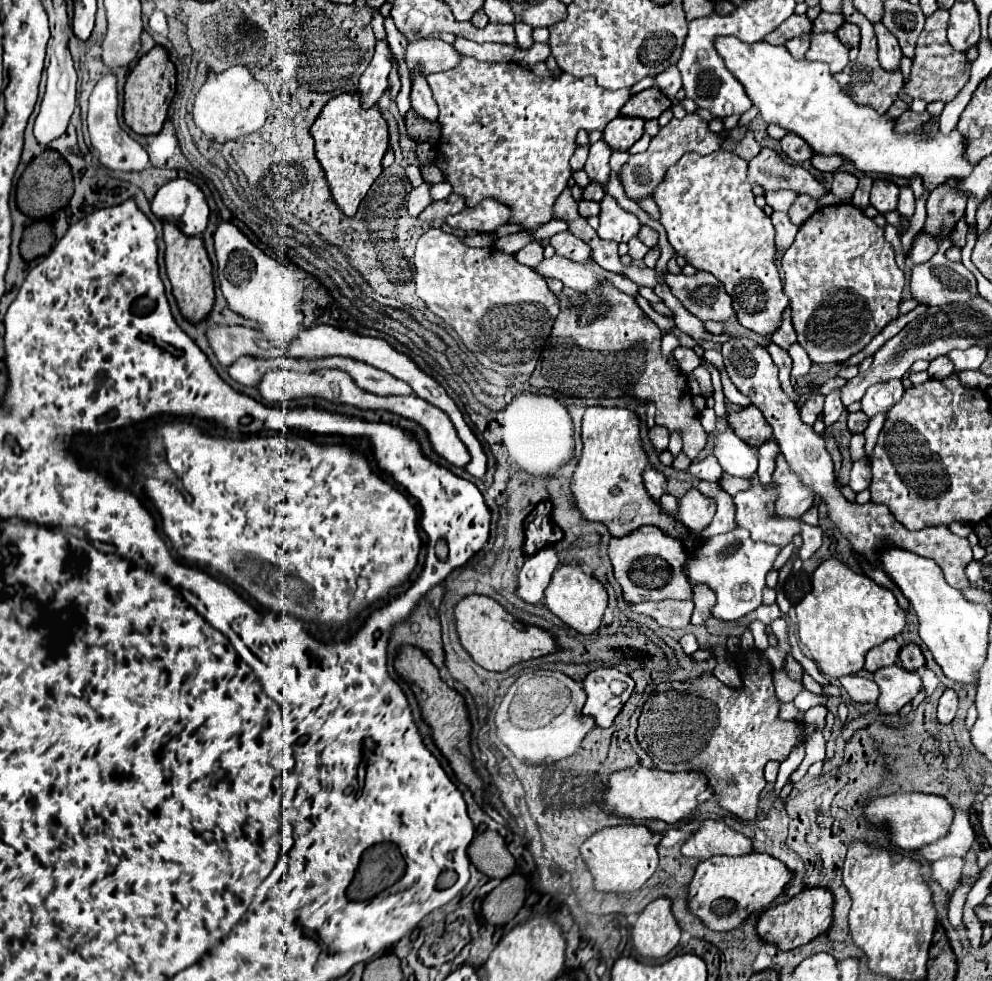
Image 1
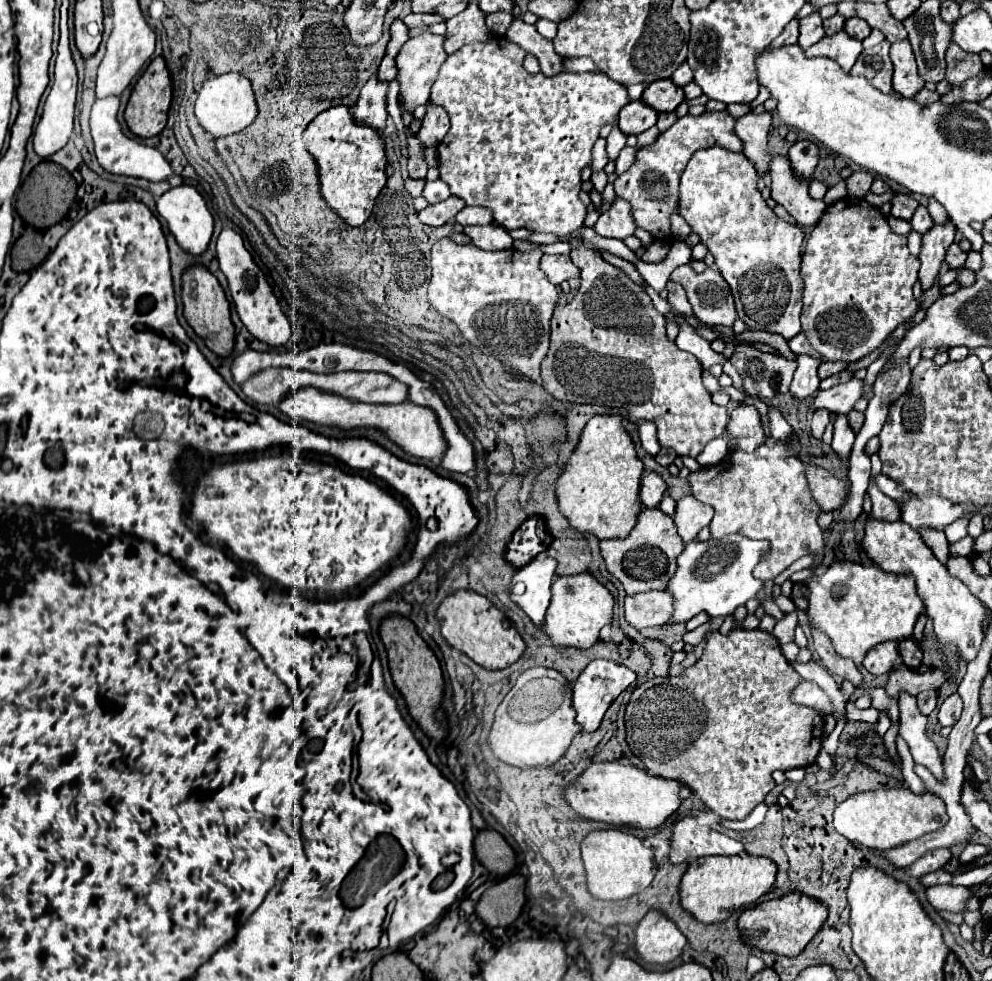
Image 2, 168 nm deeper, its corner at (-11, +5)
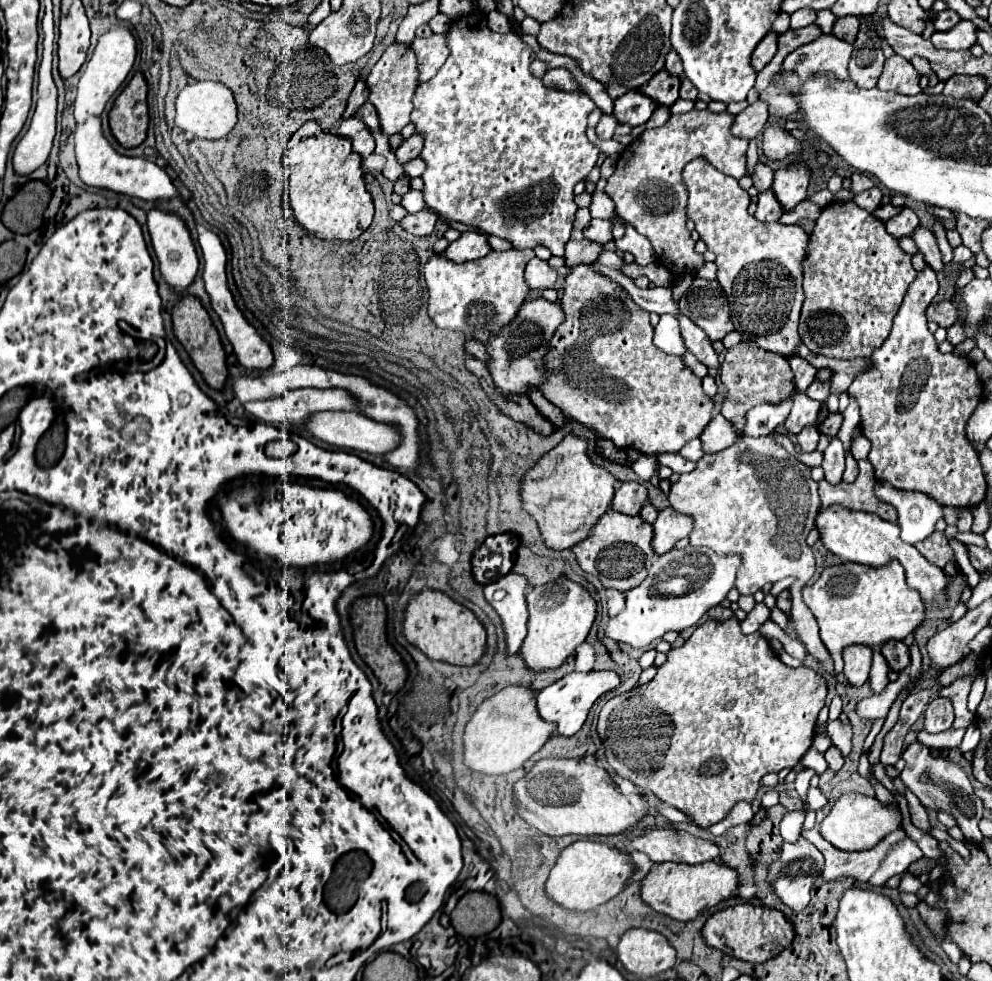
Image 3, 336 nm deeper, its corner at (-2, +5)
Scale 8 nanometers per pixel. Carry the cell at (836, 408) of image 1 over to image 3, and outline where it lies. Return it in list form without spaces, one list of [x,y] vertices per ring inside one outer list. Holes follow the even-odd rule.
[[[833,438],[831,444],[825,450],[825,460],[823,460],[823,470],[825,470],[825,480],[829,484],[839,484],[843,470],[845,470],[845,452],[843,444],[839,438]]]

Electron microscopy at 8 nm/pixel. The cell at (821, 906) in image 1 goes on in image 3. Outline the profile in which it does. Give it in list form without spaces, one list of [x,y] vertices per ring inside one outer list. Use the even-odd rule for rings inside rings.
[[[737,904],[711,914],[701,934],[707,946],[751,964],[759,964],[777,956],[783,948],[791,946],[791,940],[795,936],[791,922],[787,922],[787,918],[781,912],[753,904]]]

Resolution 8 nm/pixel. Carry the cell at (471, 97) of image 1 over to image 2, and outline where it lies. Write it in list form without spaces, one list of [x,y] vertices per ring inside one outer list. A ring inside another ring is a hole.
[[[496,36],[494,40],[488,40],[488,42],[466,44],[458,52],[448,56],[448,60],[440,68],[440,74],[438,74],[436,82],[432,84],[432,96],[430,96],[430,100],[434,104],[444,106],[446,112],[450,114],[450,130],[438,146],[438,170],[440,170],[440,178],[450,186],[450,192],[454,196],[462,198],[468,206],[486,206],[486,208],[490,208],[494,212],[494,220],[498,224],[502,224],[504,228],[508,228],[508,230],[528,228],[528,230],[534,230],[534,232],[550,232],[550,234],[566,236],[572,230],[580,228],[584,224],[584,218],[586,218],[586,206],[578,198],[580,184],[582,184],[580,172],[582,172],[584,166],[588,166],[592,162],[592,146],[598,138],[598,132],[606,124],[616,124],[618,112],[630,102],[630,96],[626,92],[626,86],[610,80],[604,72],[582,72],[582,74],[560,72],[556,76],[530,74],[530,72],[524,70],[523,66],[523,57],[526,54],[527,52],[518,48],[516,44],[504,40],[502,36],[500,38]]]

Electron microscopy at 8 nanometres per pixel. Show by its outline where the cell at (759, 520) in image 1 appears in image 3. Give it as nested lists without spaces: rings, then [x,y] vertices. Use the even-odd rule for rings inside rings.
[[[741,436],[727,450],[703,456],[693,472],[683,474],[671,486],[669,502],[679,514],[693,518],[691,546],[707,546],[719,556],[741,556],[735,580],[735,588],[741,594],[755,594],[767,582],[775,584],[793,576],[795,582],[789,586],[789,592],[797,636],[815,660],[823,662],[829,658],[825,644],[819,640],[817,620],[801,600],[803,586],[815,574],[815,558],[805,538],[813,530],[815,512],[821,506],[809,466],[769,436]]]

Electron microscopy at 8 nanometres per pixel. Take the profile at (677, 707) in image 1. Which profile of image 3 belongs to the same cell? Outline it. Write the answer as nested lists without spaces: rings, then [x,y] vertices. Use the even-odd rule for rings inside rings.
[[[735,616],[729,618],[729,620],[723,620],[723,622],[707,618],[703,624],[697,626],[697,630],[691,634],[691,638],[683,646],[671,648],[667,652],[665,664],[657,670],[655,678],[649,684],[633,688],[633,690],[621,694],[621,696],[615,696],[601,708],[599,722],[597,722],[597,734],[599,734],[601,742],[603,742],[605,750],[631,750],[633,744],[639,744],[635,740],[647,738],[647,756],[605,756],[609,766],[613,768],[613,772],[623,776],[623,778],[627,778],[627,780],[631,780],[641,790],[651,790],[661,802],[665,802],[665,804],[681,810],[683,814],[687,814],[687,818],[693,824],[697,824],[699,828],[709,828],[709,826],[717,824],[719,820],[723,820],[735,802],[739,802],[739,800],[753,802],[753,798],[755,798],[755,794],[757,794],[757,790],[761,786],[761,778],[765,774],[779,772],[783,768],[793,768],[801,760],[801,756],[807,752],[807,748],[813,742],[815,720],[817,720],[817,714],[821,712],[821,708],[825,706],[825,696],[827,696],[827,684],[825,684],[823,676],[819,676],[817,672],[813,672],[807,666],[799,666],[799,668],[785,666],[777,658],[777,654],[773,652],[769,642],[759,632],[753,632],[749,636],[743,634]]]

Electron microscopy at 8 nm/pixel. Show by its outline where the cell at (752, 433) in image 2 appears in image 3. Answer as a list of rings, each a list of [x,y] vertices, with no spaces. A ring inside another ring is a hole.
[[[717,414],[711,420],[711,424],[707,424],[707,428],[703,430],[703,436],[699,438],[703,442],[703,452],[715,454],[729,448],[739,436],[735,434],[735,428],[731,428],[731,424],[727,424],[727,420],[721,414]]]

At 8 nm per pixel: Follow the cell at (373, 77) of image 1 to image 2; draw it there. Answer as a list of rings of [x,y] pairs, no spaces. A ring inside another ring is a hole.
[[[378,72],[370,76],[370,80],[364,84],[360,90],[360,98],[354,106],[354,116],[360,120],[360,124],[368,124],[378,128],[380,132],[384,130],[388,112],[386,112],[386,96],[388,96],[388,80],[380,80]]]

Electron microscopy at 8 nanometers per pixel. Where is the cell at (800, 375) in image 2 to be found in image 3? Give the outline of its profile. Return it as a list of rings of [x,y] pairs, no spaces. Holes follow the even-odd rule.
[[[797,390],[791,392],[789,398],[785,398],[781,404],[759,404],[747,412],[747,422],[745,422],[745,432],[747,436],[769,436],[775,432],[779,424],[787,418],[787,412],[791,410],[793,398]]]

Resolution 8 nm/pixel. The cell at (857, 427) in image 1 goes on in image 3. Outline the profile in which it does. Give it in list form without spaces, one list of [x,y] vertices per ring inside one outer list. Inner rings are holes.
[[[829,414],[817,428],[819,428],[819,434],[827,434],[827,436],[837,436],[839,428],[841,428],[841,422],[843,422],[843,416],[841,414]]]

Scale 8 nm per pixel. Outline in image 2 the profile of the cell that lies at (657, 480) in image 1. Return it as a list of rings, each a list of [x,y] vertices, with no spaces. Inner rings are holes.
[[[646,470],[642,476],[642,488],[640,488],[640,500],[644,500],[646,508],[658,508],[664,492],[668,490],[664,478],[652,470]]]

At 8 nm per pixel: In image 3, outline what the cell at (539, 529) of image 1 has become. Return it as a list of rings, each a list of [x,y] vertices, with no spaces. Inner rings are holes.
[[[507,534],[487,536],[487,540],[475,550],[471,558],[473,580],[485,586],[511,572],[511,562],[517,544],[519,540],[515,540],[515,536],[507,536]]]

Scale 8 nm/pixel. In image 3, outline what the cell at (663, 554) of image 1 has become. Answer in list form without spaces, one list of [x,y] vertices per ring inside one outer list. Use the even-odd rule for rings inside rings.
[[[607,510],[595,522],[589,536],[577,542],[571,550],[575,552],[583,572],[599,578],[605,588],[627,592],[635,588],[635,584],[643,582],[643,578],[649,572],[649,562],[657,558],[651,548],[651,532],[653,532],[653,526],[643,522],[639,516],[623,516],[619,512]]]

